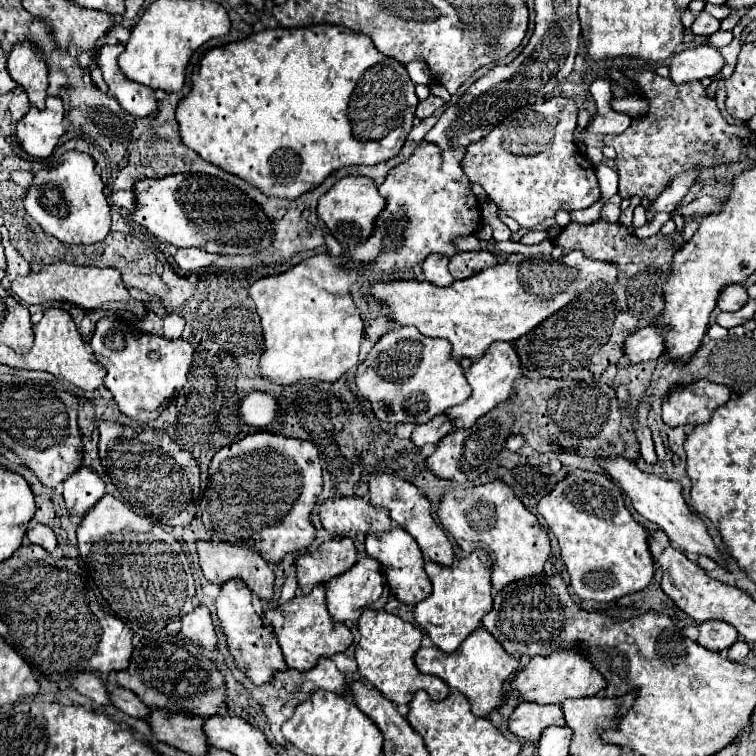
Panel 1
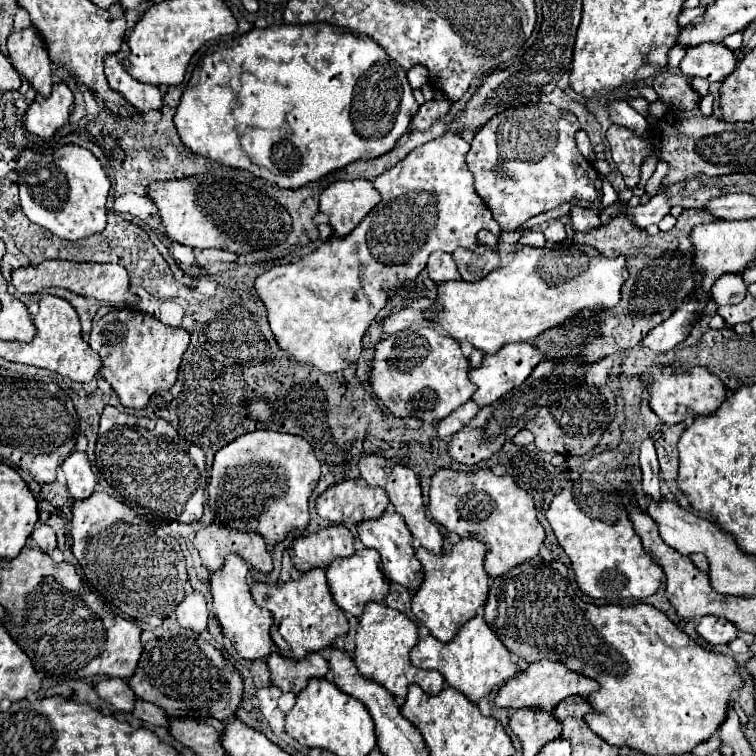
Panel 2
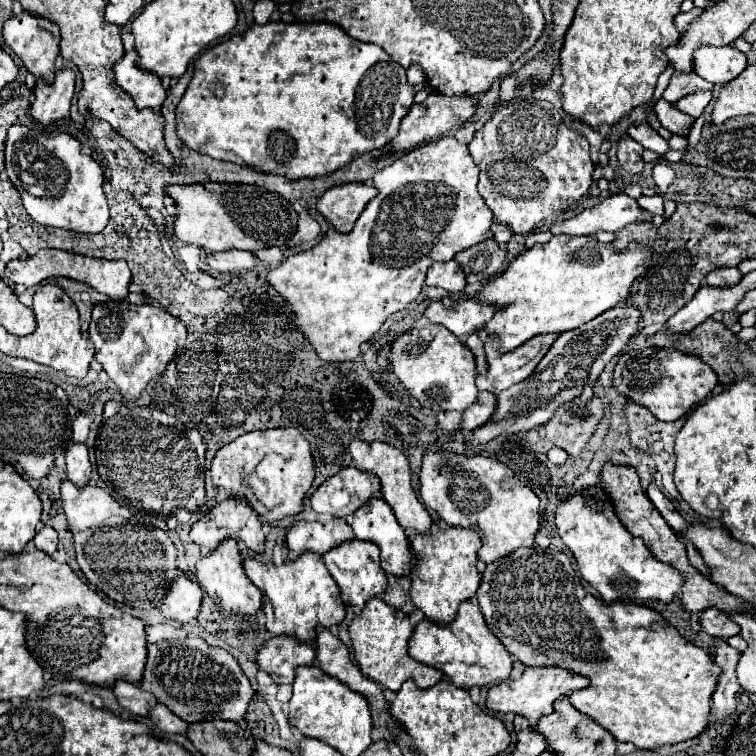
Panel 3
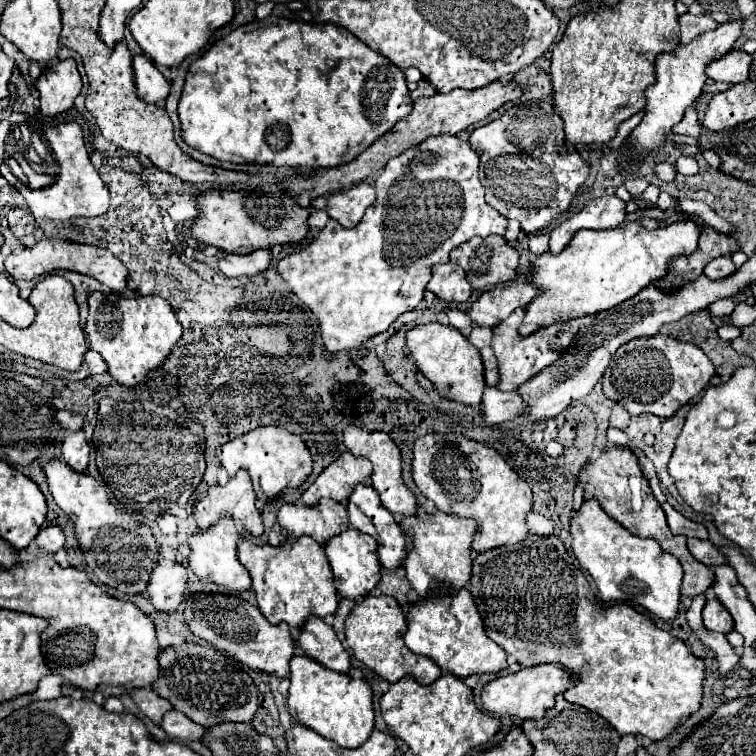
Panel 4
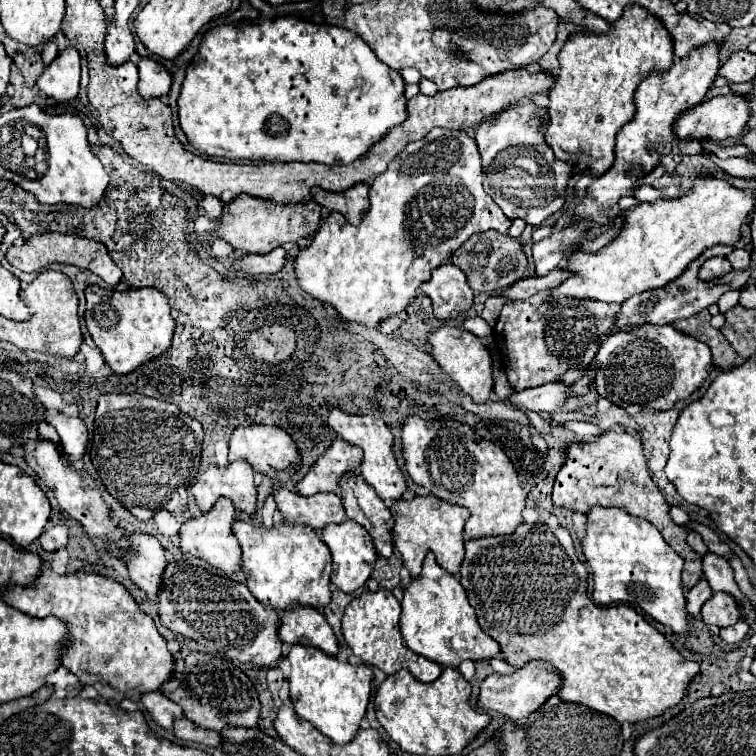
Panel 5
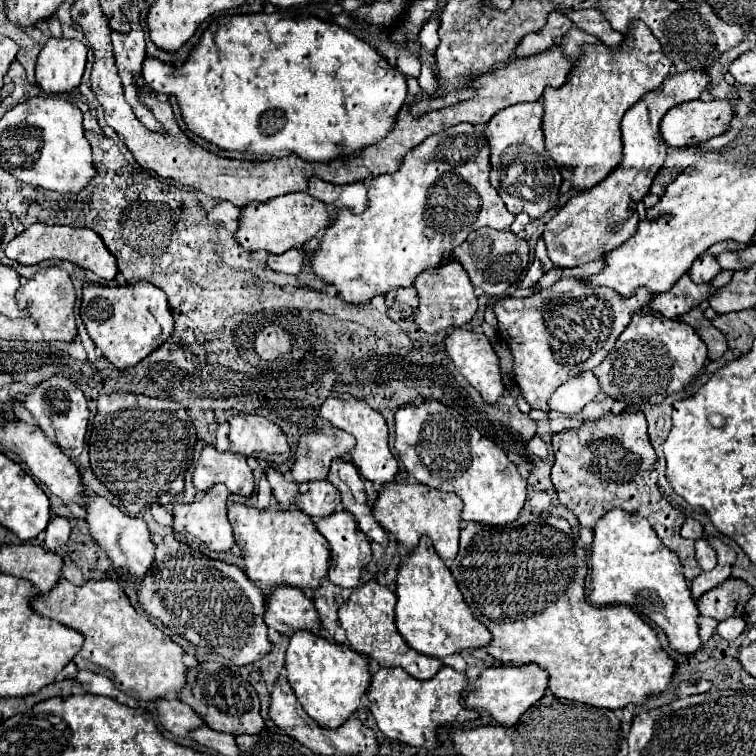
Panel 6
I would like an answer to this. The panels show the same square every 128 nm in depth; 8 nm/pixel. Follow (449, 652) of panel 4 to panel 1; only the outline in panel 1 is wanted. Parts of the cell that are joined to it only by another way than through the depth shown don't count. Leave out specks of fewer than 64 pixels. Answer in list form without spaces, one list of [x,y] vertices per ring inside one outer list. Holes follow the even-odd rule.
[[[478,626],[462,644],[456,652],[446,654],[440,648],[420,648],[414,654],[414,662],[422,674],[432,674],[442,678],[452,690],[462,692],[470,704],[472,712],[476,716],[488,716],[490,710],[500,706],[500,696],[504,684],[518,672],[518,660],[512,658],[496,638],[490,636],[488,630]]]

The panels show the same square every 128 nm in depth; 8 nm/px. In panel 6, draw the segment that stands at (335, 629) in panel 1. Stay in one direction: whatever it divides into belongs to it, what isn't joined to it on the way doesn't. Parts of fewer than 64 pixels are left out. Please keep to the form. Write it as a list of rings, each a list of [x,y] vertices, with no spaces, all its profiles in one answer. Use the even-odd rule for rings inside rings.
[[[230,504],[228,520],[234,528],[236,546],[244,558],[246,574],[262,586],[262,590],[272,590],[278,584],[290,584],[296,588],[318,588],[320,580],[328,572],[330,548],[324,536],[314,528],[314,522],[300,508],[274,510],[274,508],[254,508],[246,504]]]

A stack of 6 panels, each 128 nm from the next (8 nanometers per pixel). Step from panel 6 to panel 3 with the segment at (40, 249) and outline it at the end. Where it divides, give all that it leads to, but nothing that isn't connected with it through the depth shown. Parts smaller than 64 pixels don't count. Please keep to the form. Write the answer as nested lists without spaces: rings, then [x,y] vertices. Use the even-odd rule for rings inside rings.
[[[54,248],[40,250],[38,254],[28,256],[26,260],[12,260],[6,266],[6,278],[22,288],[36,286],[42,280],[54,278],[54,276],[68,276],[72,280],[86,282],[88,286],[92,286],[94,290],[98,290],[110,298],[126,298],[128,284],[130,284],[130,270],[128,270],[128,264],[124,264],[124,262],[90,258],[90,256],[80,256],[80,254],[72,254],[66,250],[54,250]]]

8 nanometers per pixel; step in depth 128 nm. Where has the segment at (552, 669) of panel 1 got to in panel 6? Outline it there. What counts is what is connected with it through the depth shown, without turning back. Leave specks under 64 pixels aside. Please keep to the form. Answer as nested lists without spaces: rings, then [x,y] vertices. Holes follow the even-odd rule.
[[[498,666],[498,668],[486,668],[480,678],[474,684],[474,690],[466,696],[466,708],[470,710],[484,710],[488,712],[496,724],[500,726],[512,726],[516,720],[544,696],[544,690],[548,686],[548,674],[542,668],[532,666]]]

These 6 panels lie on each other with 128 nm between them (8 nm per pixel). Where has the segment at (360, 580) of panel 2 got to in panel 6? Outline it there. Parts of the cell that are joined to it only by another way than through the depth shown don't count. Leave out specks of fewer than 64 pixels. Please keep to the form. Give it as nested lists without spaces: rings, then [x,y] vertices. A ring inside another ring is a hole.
[[[332,512],[330,516],[324,516],[316,522],[316,530],[328,540],[330,544],[330,570],[328,570],[328,578],[330,582],[342,586],[342,588],[354,588],[360,582],[360,572],[362,568],[370,562],[372,552],[370,552],[370,540],[364,536],[364,532],[360,532],[360,528],[356,528],[356,520],[346,512]]]

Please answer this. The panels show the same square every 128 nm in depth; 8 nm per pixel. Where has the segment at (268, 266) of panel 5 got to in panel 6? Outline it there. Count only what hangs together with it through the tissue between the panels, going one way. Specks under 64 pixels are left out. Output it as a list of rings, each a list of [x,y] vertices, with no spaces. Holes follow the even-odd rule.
[[[292,248],[280,256],[270,256],[268,266],[276,272],[286,272],[286,274],[300,274],[302,266],[306,264],[306,252],[302,248]]]

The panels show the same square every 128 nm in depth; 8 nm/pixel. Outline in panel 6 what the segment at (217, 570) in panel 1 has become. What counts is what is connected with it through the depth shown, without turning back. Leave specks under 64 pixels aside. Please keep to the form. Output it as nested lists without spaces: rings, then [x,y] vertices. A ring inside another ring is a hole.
[[[212,444],[202,448],[192,482],[196,490],[208,490],[212,484],[222,482],[230,492],[242,496],[250,496],[254,490],[252,470],[246,464],[246,458],[232,450],[220,452]]]

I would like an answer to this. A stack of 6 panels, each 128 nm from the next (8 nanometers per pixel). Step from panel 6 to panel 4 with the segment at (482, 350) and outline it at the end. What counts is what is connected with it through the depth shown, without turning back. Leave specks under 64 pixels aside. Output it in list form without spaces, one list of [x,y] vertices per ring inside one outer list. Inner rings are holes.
[[[442,322],[416,326],[406,332],[406,348],[414,364],[424,372],[424,376],[428,376],[430,382],[434,382],[444,398],[470,406],[482,404],[482,394],[486,388],[484,362],[480,350],[460,330]]]

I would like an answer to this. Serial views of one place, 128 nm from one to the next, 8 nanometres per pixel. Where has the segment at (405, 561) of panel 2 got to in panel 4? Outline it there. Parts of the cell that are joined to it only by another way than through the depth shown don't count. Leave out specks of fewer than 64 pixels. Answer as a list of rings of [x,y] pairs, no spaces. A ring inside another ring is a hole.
[[[356,484],[352,496],[348,498],[348,516],[350,516],[350,524],[360,530],[360,532],[366,532],[370,534],[376,542],[378,542],[378,558],[380,558],[380,564],[384,568],[396,568],[402,564],[404,556],[408,554],[408,536],[404,536],[404,532],[400,530],[400,526],[396,524],[392,512],[388,512],[382,504],[380,504],[380,498],[376,496],[376,490],[372,486],[366,486],[366,484]]]

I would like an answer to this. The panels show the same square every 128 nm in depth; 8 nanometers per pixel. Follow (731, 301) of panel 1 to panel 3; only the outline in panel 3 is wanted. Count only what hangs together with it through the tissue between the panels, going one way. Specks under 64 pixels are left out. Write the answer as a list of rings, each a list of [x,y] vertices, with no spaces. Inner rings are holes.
[[[736,266],[732,268],[718,268],[718,270],[712,270],[708,276],[706,276],[706,282],[710,286],[724,286],[724,284],[736,284],[736,280],[740,280],[740,270]]]

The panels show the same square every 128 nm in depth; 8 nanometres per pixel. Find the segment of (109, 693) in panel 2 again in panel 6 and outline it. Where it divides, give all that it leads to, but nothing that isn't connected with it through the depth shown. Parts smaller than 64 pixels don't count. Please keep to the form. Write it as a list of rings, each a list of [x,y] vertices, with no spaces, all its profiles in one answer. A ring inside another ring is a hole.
[[[178,698],[158,700],[156,708],[158,708],[158,714],[160,714],[162,726],[168,728],[174,736],[186,738],[196,728],[206,726],[206,722],[196,712],[192,712],[192,708],[188,704],[184,704]]]

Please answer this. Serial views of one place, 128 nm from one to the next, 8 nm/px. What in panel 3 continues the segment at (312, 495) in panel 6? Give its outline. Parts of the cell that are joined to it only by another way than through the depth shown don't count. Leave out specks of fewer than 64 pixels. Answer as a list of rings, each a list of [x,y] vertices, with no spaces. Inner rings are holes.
[[[330,518],[326,520],[326,524],[318,520],[314,522],[298,520],[286,532],[286,544],[290,548],[288,558],[296,558],[306,550],[322,556],[330,548],[352,538],[354,538],[354,532],[344,518]]]

